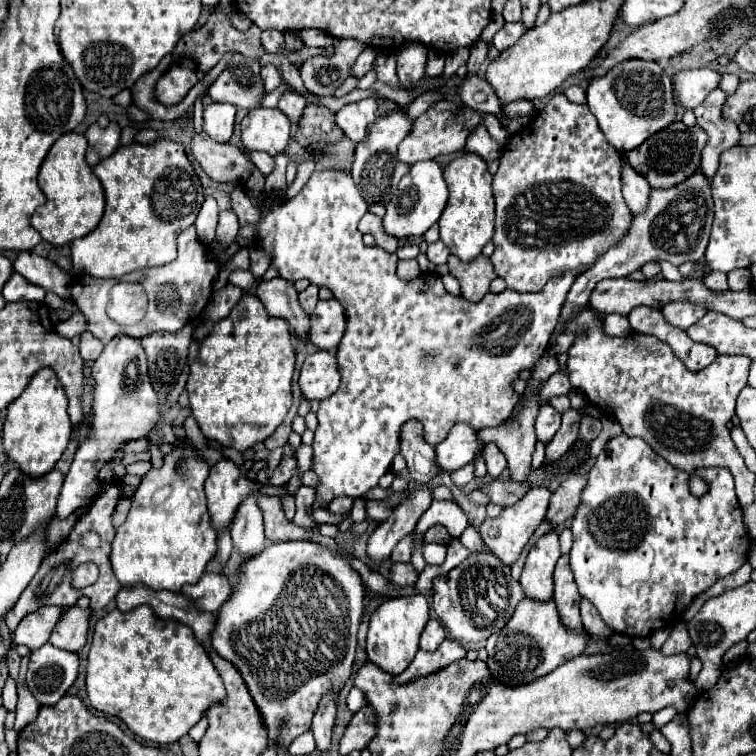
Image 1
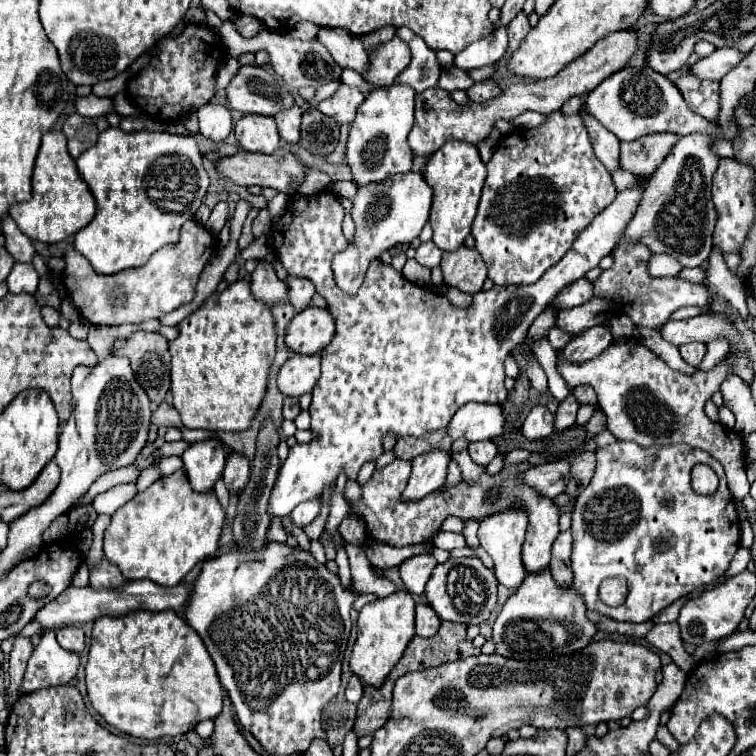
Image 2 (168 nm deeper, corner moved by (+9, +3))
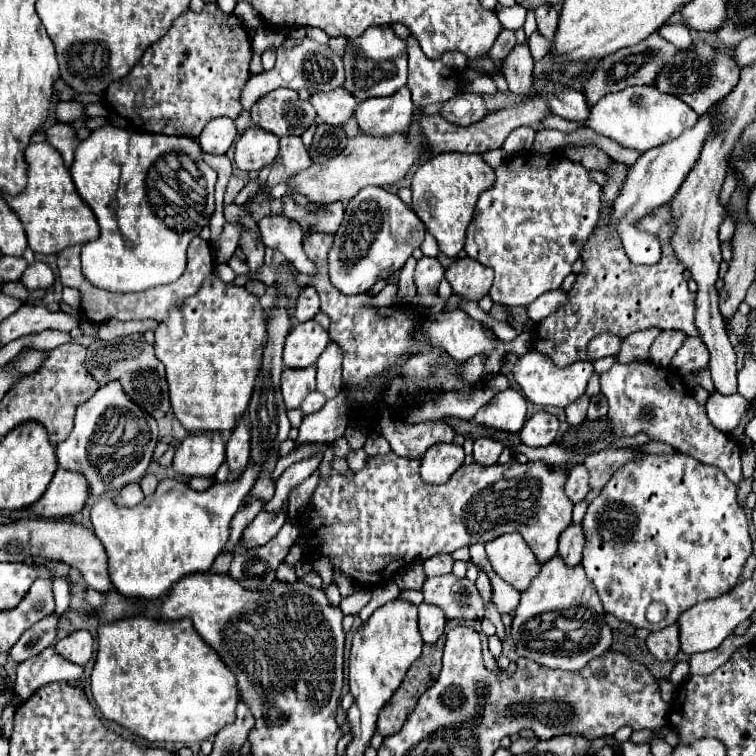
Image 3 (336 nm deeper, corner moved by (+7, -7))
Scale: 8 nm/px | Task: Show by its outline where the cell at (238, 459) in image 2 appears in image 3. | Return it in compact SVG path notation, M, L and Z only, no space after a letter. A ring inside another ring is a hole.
M244 420L236 428L236 432L232 432L226 444L226 462L230 466L230 472L236 474L242 474L250 464L250 432Z

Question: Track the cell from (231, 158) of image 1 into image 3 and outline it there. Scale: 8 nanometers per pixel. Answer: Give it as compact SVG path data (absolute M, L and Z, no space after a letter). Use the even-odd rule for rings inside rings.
M358 134L348 142L348 146L336 158L326 164L312 164L308 170L286 178L288 194L302 194L310 202L346 202L354 198L366 186L388 186L404 178L408 168L424 152L420 140L392 136L392 138L372 138Z

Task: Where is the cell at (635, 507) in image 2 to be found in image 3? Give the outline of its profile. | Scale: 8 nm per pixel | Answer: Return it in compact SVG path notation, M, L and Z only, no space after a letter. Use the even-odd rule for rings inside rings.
M680 452L642 454L640 458L620 466L600 494L590 502L582 528L586 546L580 564L596 586L604 612L614 614L618 620L628 622L634 628L648 628L650 632L674 624L690 606L732 590L746 558L752 554L748 520L744 508L736 502L736 486L728 482L722 470ZM652 602L660 602L668 608L666 618L656 626L646 620L646 610Z

